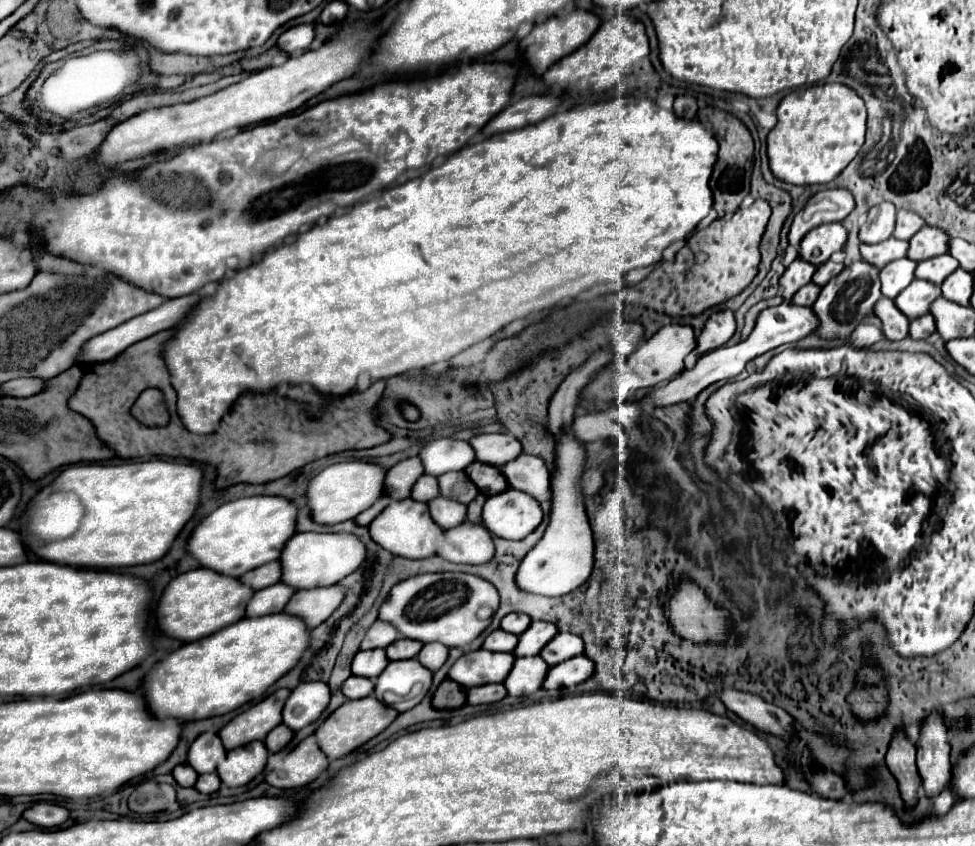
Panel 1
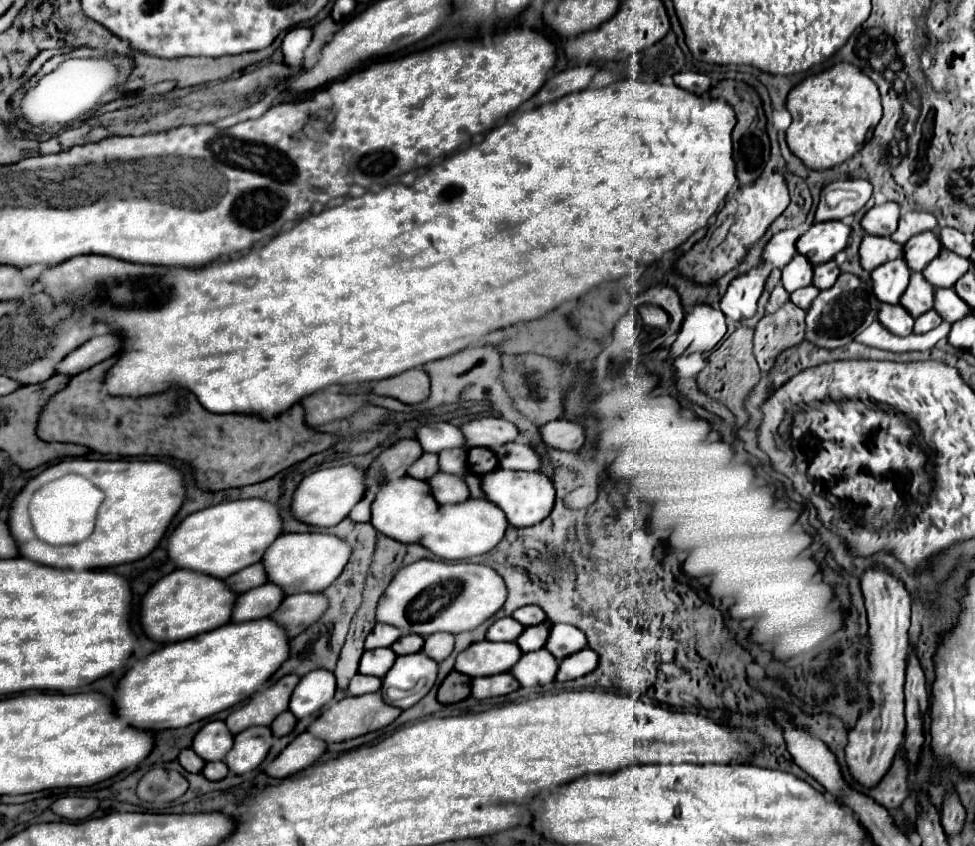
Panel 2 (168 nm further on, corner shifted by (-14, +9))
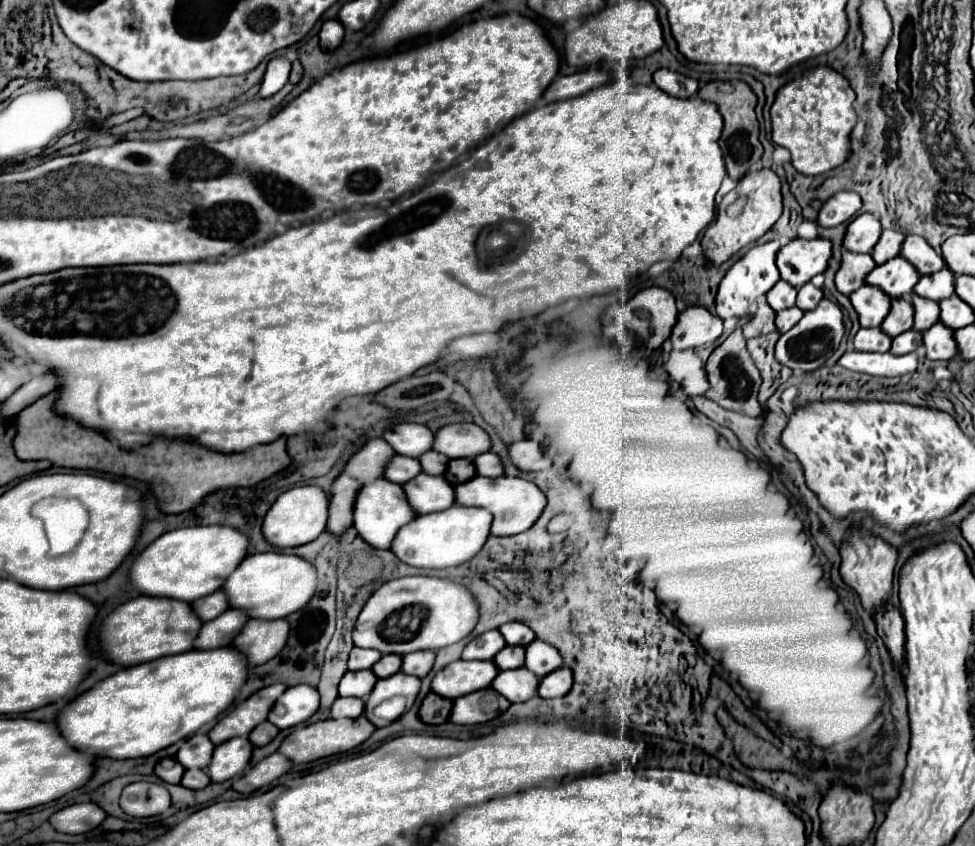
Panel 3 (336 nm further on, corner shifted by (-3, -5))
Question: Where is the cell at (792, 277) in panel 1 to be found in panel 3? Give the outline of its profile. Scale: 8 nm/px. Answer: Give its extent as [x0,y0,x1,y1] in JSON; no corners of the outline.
[768,280,796,312]

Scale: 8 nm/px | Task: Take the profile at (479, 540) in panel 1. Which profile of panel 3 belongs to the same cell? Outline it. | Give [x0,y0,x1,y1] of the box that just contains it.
[392,504,492,568]

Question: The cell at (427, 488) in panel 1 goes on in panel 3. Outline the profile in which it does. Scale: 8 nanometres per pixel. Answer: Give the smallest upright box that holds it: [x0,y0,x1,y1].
[384,456,422,484]

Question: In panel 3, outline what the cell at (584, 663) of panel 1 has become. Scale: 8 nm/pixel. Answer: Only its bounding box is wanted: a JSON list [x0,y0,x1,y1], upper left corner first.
[538,666,572,698]

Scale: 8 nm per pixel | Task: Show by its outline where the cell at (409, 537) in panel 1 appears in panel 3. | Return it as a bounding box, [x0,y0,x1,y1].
[354,478,416,550]

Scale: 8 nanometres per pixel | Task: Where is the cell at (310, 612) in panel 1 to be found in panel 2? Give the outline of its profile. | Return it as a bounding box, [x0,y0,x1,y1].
[269,594,327,638]

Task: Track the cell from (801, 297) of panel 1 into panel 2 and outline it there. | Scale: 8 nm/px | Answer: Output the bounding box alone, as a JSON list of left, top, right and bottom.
[791,286,819,310]

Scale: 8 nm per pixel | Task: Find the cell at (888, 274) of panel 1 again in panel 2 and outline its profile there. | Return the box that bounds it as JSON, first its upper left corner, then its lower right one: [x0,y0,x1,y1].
[871,258,911,304]

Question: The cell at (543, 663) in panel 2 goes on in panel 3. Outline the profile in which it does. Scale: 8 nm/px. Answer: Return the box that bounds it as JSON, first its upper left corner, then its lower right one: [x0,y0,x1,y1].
[492,668,540,702]

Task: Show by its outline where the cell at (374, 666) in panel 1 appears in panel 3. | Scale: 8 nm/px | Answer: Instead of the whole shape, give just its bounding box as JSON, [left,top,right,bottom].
[338,670,376,698]

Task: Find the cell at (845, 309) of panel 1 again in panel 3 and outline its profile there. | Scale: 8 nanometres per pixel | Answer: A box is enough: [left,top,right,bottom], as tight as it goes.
[776,298,846,372]

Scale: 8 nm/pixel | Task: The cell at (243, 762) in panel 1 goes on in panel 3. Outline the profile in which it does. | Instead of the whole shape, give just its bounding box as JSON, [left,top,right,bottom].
[208,738,252,782]

